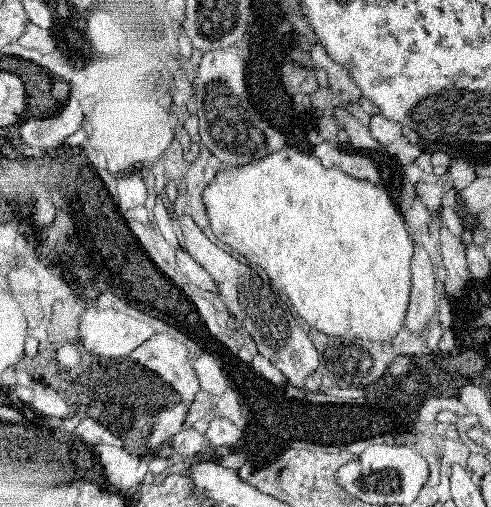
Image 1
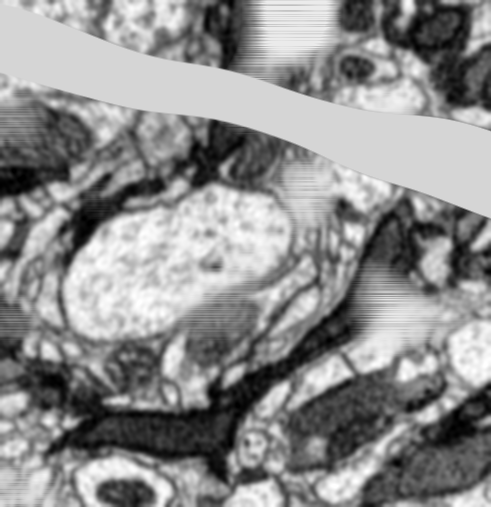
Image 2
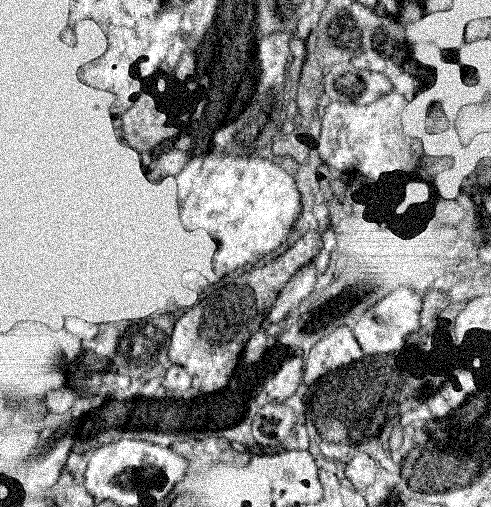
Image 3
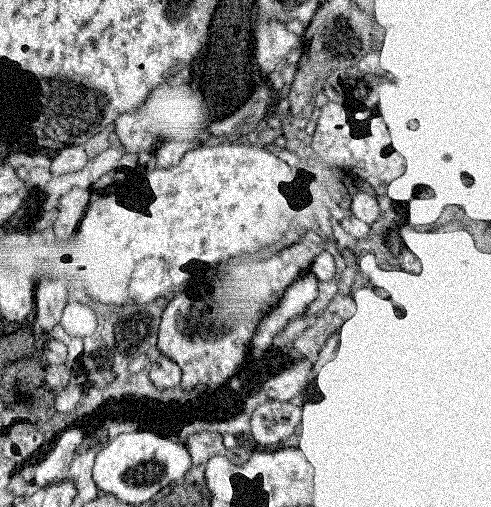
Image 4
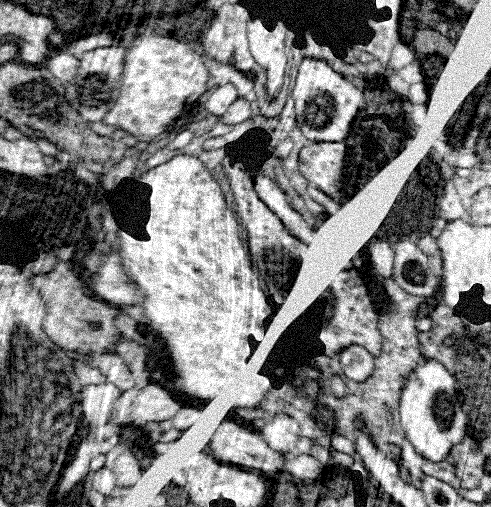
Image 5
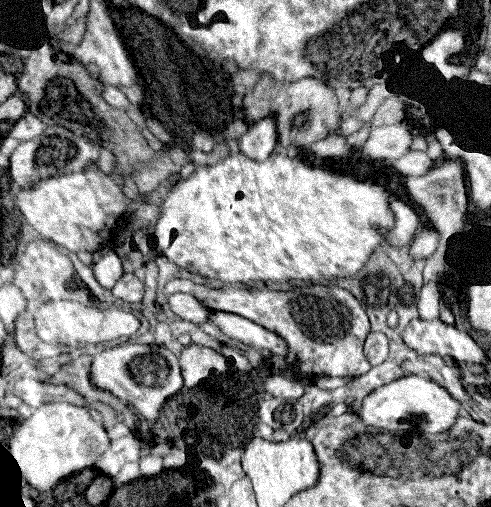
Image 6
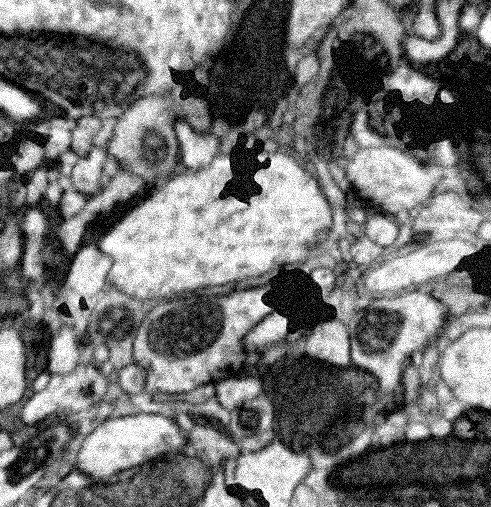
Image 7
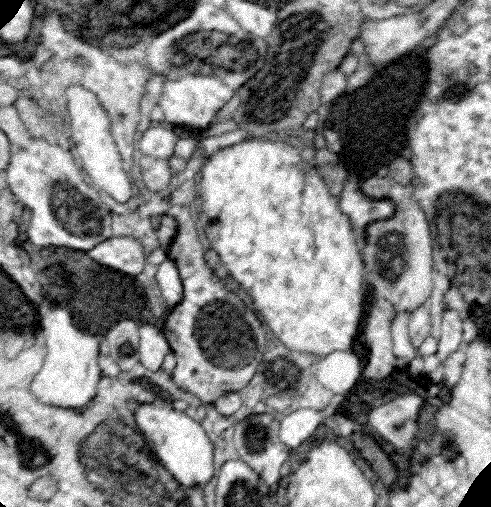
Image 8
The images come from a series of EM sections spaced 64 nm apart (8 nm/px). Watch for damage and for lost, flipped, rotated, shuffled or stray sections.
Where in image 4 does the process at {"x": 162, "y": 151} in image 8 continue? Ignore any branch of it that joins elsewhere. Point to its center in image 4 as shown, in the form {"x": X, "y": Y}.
{"x": 365, "y": 208}

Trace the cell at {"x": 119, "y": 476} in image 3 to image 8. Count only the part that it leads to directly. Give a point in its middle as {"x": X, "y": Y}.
{"x": 186, "y": 453}

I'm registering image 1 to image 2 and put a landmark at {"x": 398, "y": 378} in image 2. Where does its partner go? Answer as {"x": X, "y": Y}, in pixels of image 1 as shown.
{"x": 76, "y": 363}

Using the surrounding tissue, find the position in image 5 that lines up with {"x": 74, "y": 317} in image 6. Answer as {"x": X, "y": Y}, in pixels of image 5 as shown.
{"x": 264, "y": 45}

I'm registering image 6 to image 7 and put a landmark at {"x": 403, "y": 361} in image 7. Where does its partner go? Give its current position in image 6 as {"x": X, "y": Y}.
{"x": 134, "y": 405}

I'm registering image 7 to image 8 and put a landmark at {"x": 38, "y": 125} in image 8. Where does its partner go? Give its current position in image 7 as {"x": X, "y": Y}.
{"x": 461, "y": 291}

